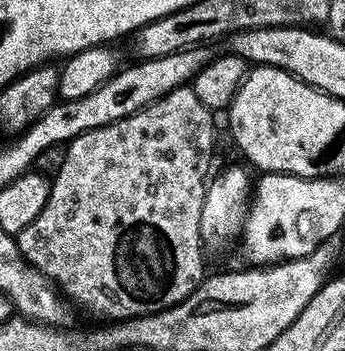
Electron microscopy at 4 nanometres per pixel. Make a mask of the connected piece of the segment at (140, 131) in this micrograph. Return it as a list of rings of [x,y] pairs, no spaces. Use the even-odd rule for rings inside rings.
[[[191,87],[172,89],[159,101],[154,101],[151,105],[137,110],[137,112],[127,115],[118,121],[112,121],[109,125],[104,125],[98,129],[92,129],[86,133],[80,133],[74,137],[66,146],[66,153],[57,173],[52,174],[49,197],[31,223],[23,227],[23,231],[16,234],[17,245],[21,249],[21,254],[26,260],[37,268],[48,282],[54,286],[64,296],[69,296],[68,300],[74,306],[82,305],[89,313],[94,313],[97,317],[106,317],[104,320],[109,323],[128,321],[130,317],[142,317],[141,311],[141,277],[165,277],[161,269],[169,265],[173,269],[173,253],[166,253],[165,245],[197,245],[198,239],[203,237],[202,213],[204,211],[204,201],[207,188],[207,177],[205,172],[209,169],[209,156],[213,153],[213,117],[214,114],[195,95]]]

